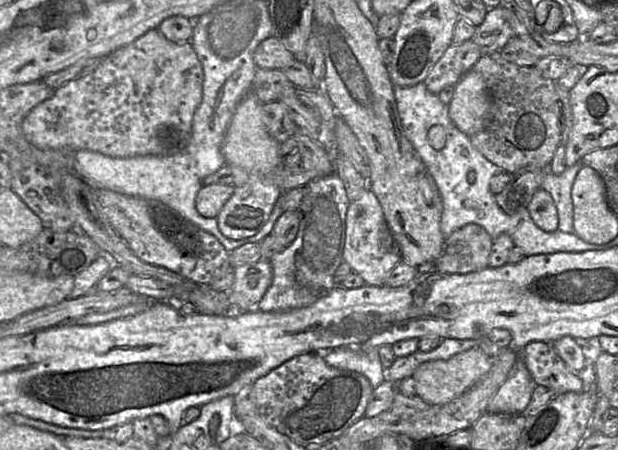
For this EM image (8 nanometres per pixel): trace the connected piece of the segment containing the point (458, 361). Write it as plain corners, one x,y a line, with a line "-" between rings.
480,346
454,355
447,360
422,363
413,373
417,396
430,405
444,405
462,395
490,370
492,358

